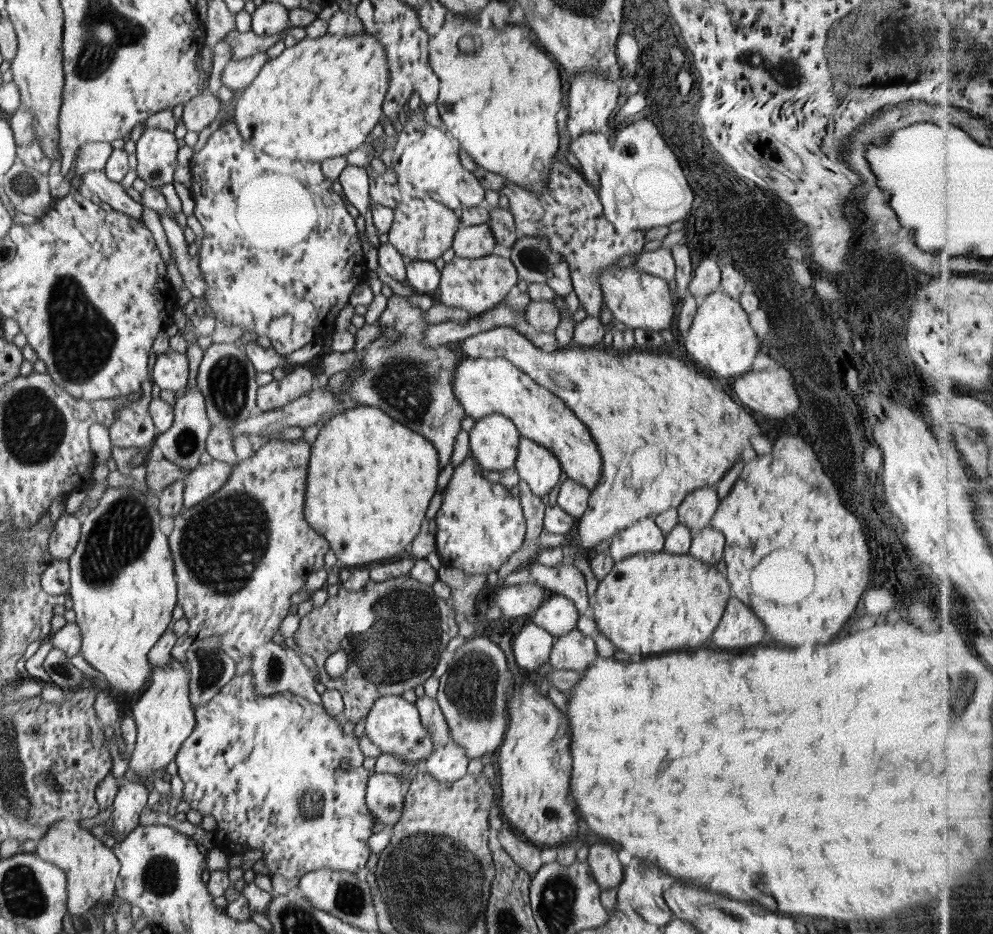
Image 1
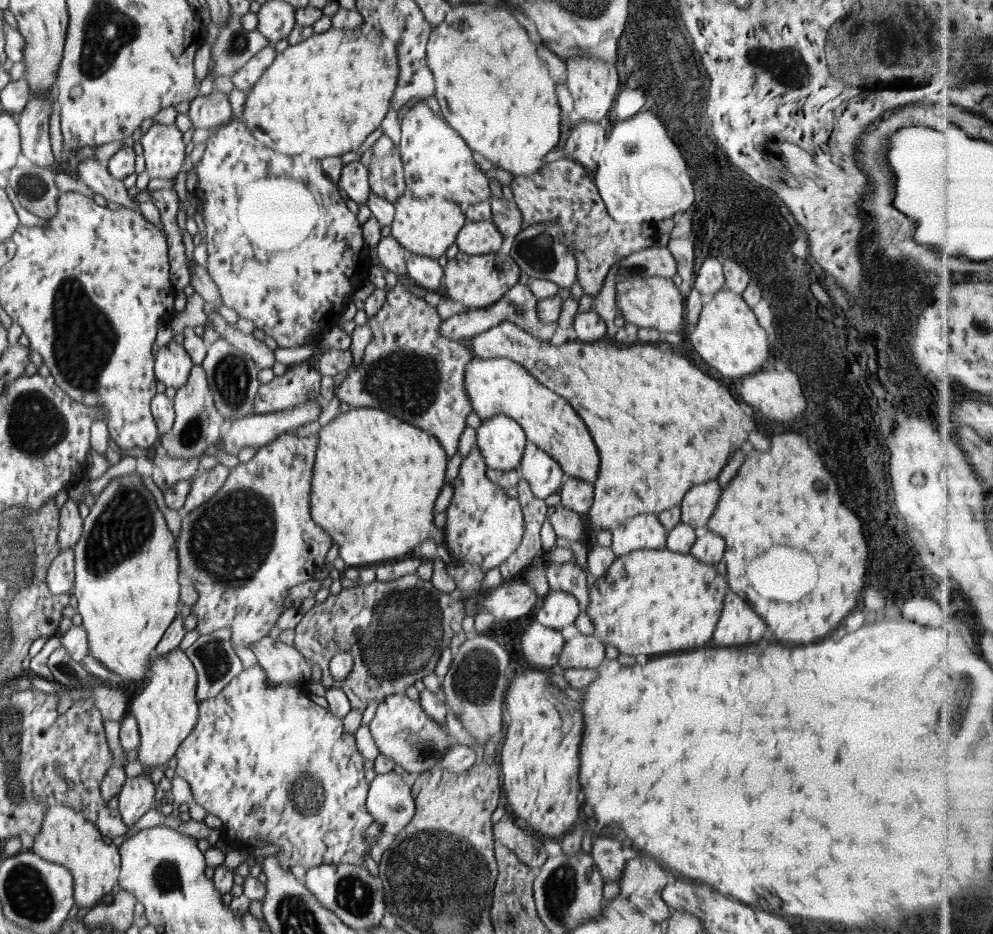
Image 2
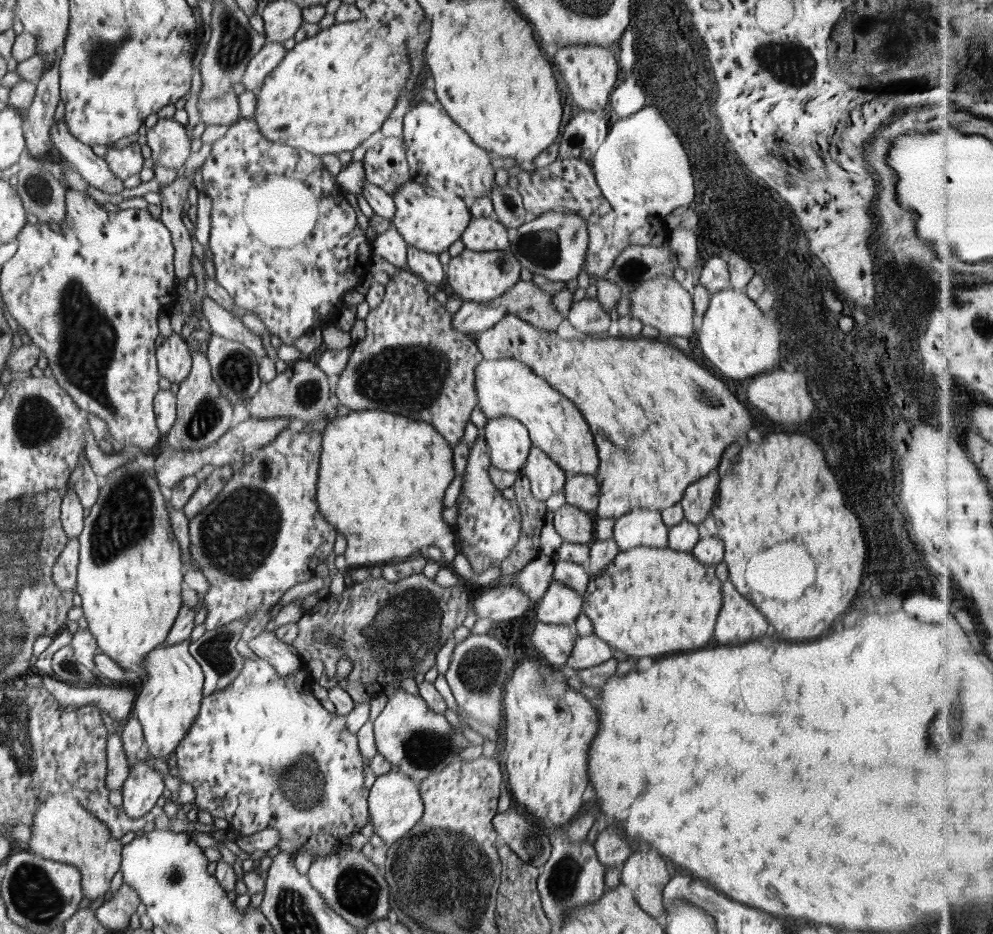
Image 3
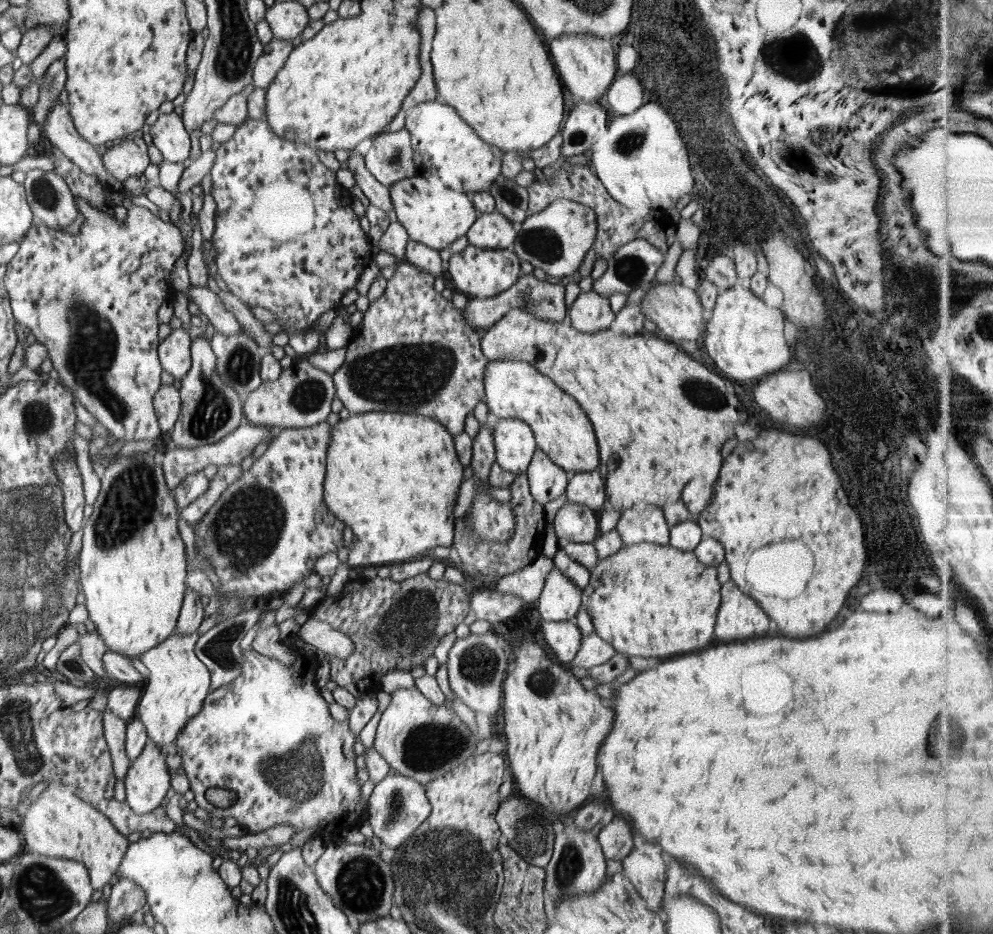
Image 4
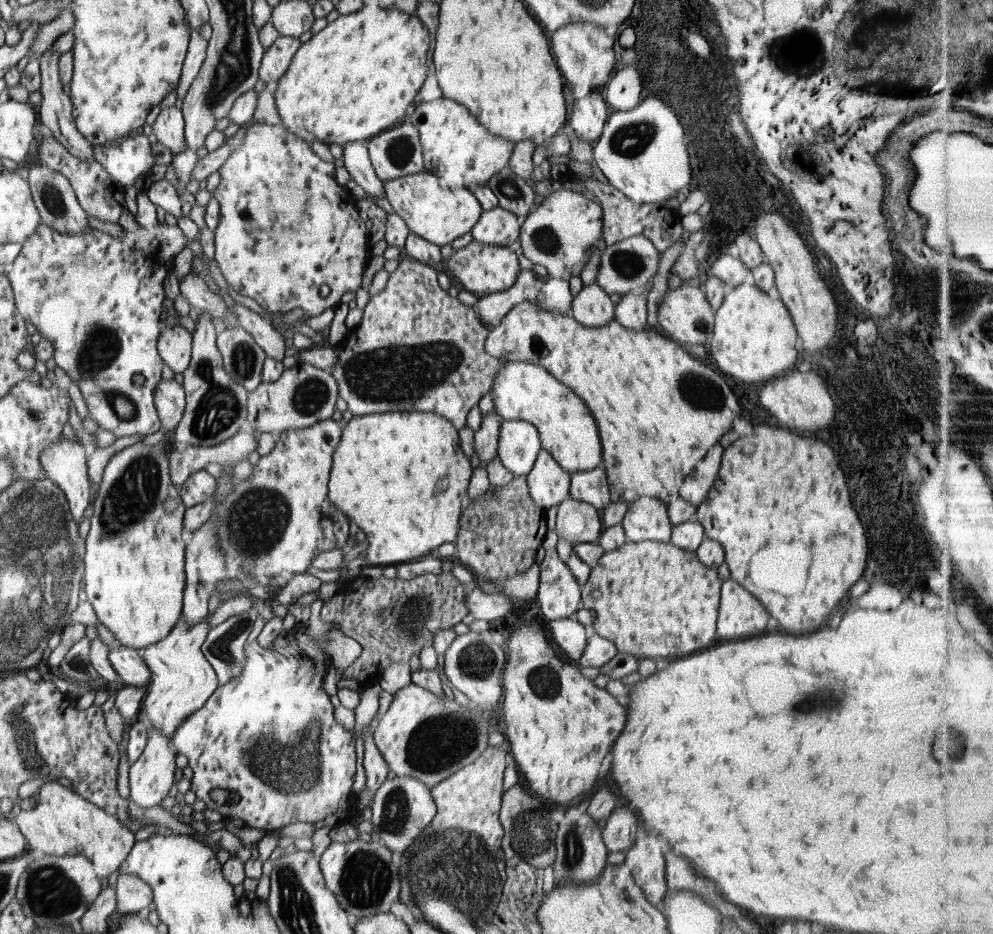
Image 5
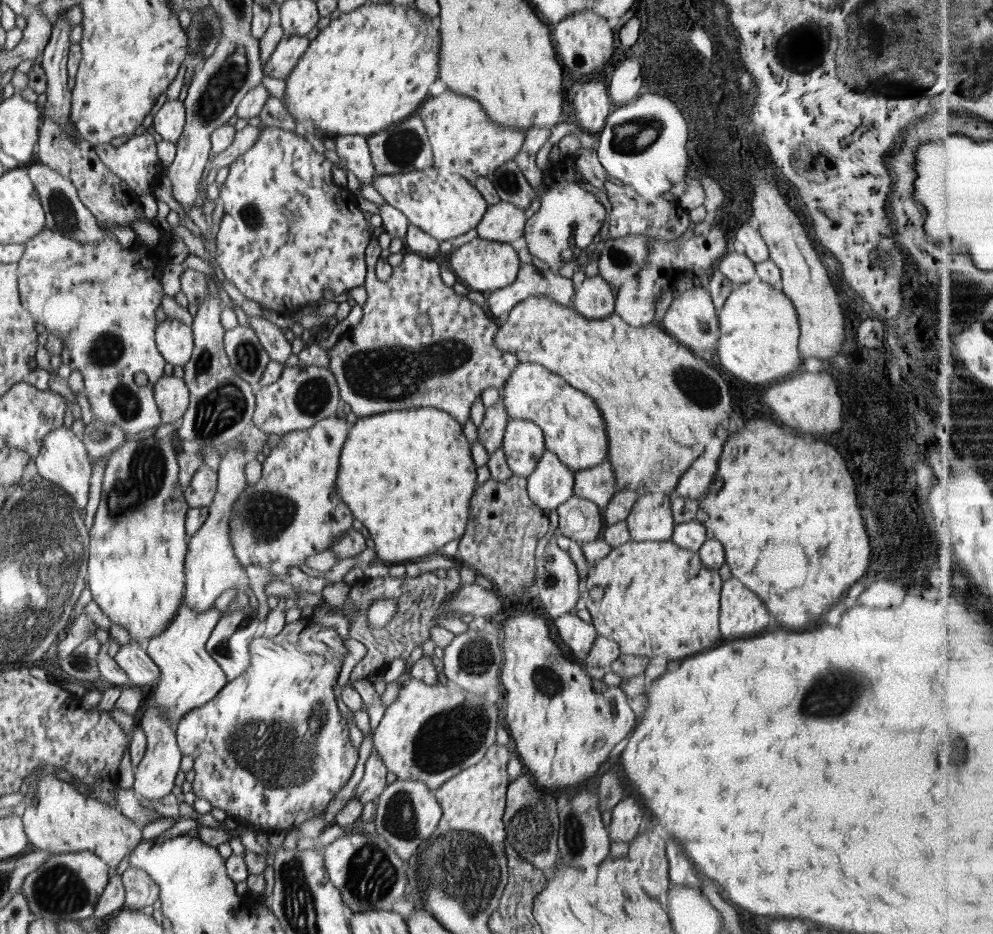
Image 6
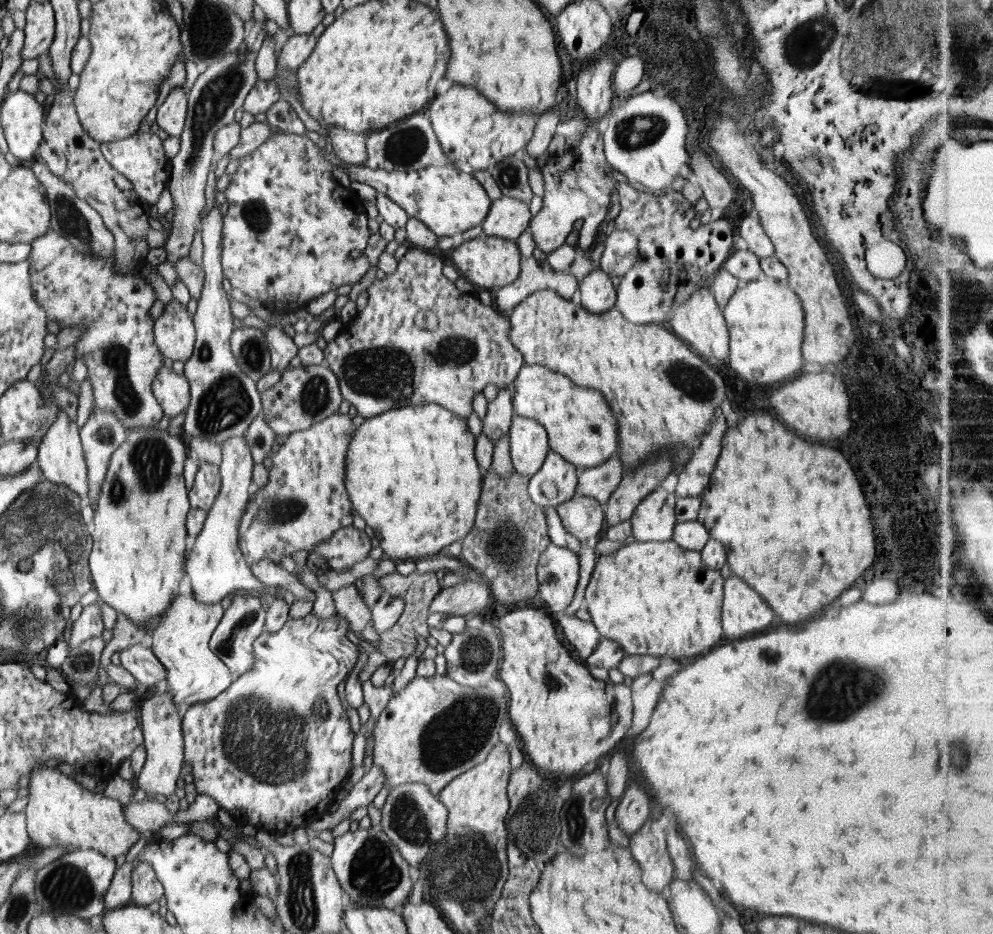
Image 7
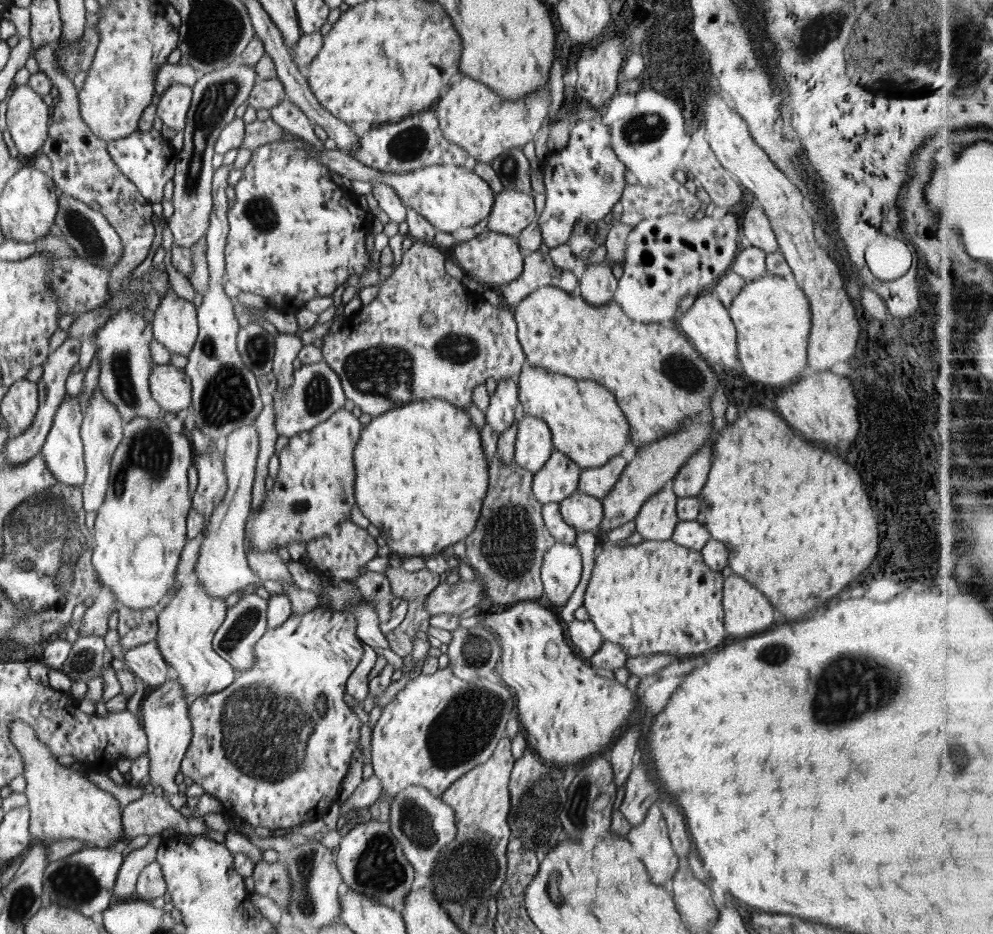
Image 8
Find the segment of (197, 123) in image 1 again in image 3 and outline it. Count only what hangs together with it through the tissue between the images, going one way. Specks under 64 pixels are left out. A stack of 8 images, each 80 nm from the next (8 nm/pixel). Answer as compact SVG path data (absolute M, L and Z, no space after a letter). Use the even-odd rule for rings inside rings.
M233 90L212 100L198 99L196 105L200 113L200 121L207 126L213 124L231 126L242 117L239 96Z

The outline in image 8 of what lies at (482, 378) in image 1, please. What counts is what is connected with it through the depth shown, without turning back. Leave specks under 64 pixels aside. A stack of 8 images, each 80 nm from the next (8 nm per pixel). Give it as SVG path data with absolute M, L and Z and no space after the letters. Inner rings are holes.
M530 367L521 370L518 376L519 401L523 415L532 415L541 418L551 430L553 448L566 454L580 468L590 469L606 464L612 457L620 454L628 454L630 449L631 434L630 425L617 405L616 397L596 381L579 381L563 374L554 374L543 368Z

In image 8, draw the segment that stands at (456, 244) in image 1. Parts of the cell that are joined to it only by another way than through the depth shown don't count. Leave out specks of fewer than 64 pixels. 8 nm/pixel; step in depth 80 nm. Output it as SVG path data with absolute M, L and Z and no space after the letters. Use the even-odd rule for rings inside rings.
M503 189L495 195L487 227L488 231L507 234L518 239L520 232L534 220L537 218L532 194Z

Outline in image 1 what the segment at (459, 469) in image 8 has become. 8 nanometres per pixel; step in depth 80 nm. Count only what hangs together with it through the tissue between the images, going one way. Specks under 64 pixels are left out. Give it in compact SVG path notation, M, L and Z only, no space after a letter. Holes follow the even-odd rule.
M358 404L356 407L334 416L332 419L325 420L324 426L319 430L317 439L311 444L311 457L304 498L304 518L306 518L310 528L317 530L327 540L330 550L333 550L336 558L343 563L344 567L368 564L369 562L378 564L379 560L392 558L396 554L404 552L406 546L412 545L412 540L418 536L418 531L422 528L422 522L426 519L426 511L430 506L430 501L433 495L437 494L436 485L438 474L441 472L438 457L438 451L432 446L432 442L426 440L422 434L412 432L410 428L394 420L379 408Z

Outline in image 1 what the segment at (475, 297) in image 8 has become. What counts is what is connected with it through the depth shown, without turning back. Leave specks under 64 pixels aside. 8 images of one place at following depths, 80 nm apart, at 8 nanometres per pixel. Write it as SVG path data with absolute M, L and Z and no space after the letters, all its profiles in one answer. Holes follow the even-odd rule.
M398 294L387 299L386 308L377 320L381 335L363 351L363 371L353 378L347 394L357 404L379 408L428 438L438 451L439 469L442 470L451 462L454 443L461 431L460 422L465 416L464 407L453 389L457 366L464 358L447 344L429 347L423 343L425 330L430 325L424 319L424 312Z

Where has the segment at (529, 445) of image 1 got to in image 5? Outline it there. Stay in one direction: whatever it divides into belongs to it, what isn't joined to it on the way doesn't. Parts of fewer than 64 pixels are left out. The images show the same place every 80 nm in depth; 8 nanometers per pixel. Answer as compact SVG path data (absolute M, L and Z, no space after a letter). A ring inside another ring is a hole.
M544 449L538 453L527 486L533 502L544 510L560 505L569 497L571 473L565 471Z

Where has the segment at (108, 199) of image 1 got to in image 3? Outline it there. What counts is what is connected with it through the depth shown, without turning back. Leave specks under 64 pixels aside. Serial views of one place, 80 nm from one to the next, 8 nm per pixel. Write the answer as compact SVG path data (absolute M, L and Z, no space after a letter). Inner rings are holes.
M64 119L53 122L53 125L50 129L50 141L52 141L52 146L56 147L57 152L61 156L66 158L70 164L95 188L106 192L106 194L118 194L121 190L124 189L123 180L118 178L108 166L108 163L96 156L95 152L92 151L90 146L82 144L74 138L74 135L70 132L68 125Z

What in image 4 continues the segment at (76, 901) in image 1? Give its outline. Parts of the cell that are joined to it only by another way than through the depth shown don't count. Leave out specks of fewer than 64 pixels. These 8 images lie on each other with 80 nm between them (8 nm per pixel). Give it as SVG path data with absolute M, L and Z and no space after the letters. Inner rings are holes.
M50 785L43 790L32 801L27 815L21 816L19 824L17 828L21 828L26 842L25 851L85 863L95 890L102 890L113 882L130 843L102 811L64 785Z

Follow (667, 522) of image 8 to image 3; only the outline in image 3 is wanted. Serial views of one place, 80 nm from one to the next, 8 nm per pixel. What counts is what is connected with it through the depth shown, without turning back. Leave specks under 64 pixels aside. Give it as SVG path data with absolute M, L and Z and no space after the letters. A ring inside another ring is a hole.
M642 509L624 514L615 520L613 539L618 552L626 552L638 546L650 548L668 547L669 529L658 511Z

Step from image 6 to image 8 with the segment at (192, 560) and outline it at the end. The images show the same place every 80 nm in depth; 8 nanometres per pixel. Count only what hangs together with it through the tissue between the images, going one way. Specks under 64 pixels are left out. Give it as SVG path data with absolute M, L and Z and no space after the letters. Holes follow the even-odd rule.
M254 423L233 430L226 438L224 455L228 491L222 503L216 506L210 521L206 524L206 535L200 545L196 559L195 575L198 584L205 588L211 597L225 598L233 592L242 592L246 586L263 586L262 578L249 568L245 552L244 528L252 514L252 486L254 486L260 439Z

